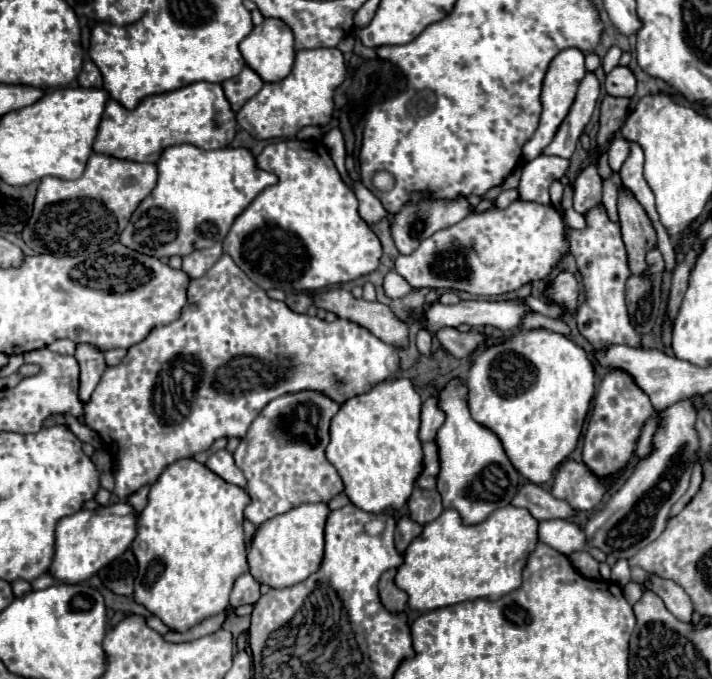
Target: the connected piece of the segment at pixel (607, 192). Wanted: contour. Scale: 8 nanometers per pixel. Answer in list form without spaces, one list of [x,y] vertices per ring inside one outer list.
[[[614,173],[612,178],[604,180],[602,183],[602,199],[603,204],[607,210],[608,217],[613,222],[618,222],[618,211],[617,211],[617,198],[618,188],[622,186],[620,176],[618,173]]]

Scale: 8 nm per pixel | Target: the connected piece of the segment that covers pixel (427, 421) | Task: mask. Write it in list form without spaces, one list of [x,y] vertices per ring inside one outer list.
[[[436,398],[426,400],[422,404],[422,416],[420,416],[420,432],[418,432],[420,442],[434,440],[434,434],[442,426],[442,422],[444,422],[444,414],[442,410],[438,410]]]

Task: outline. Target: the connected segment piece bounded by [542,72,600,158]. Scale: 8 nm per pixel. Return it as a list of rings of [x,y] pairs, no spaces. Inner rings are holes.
[[[588,72],[584,76],[584,80],[580,82],[576,100],[568,112],[568,116],[564,118],[564,122],[560,124],[554,140],[544,148],[542,154],[546,156],[562,156],[562,158],[570,158],[576,150],[576,144],[580,140],[580,136],[584,134],[586,124],[592,118],[592,112],[596,108],[596,100],[600,94],[600,86],[598,80],[592,72]]]

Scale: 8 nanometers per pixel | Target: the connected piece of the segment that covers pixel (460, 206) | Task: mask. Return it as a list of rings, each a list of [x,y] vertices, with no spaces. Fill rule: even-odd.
[[[414,194],[412,200],[406,206],[402,206],[402,210],[398,214],[394,214],[394,218],[396,218],[392,224],[394,244],[400,254],[412,254],[416,250],[416,246],[420,244],[420,240],[432,236],[434,232],[438,232],[442,228],[448,228],[448,226],[460,222],[468,214],[470,214],[470,206],[468,206],[466,198],[458,198],[454,202],[442,202],[442,200],[430,200],[424,194]]]

